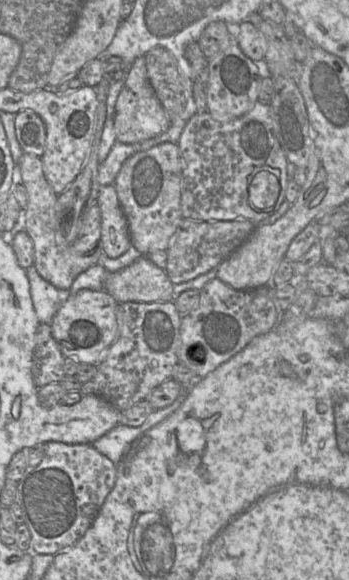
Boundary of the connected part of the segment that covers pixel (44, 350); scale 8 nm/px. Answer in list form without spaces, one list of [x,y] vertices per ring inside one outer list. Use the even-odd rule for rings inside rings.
[[[40,323],[32,363],[33,380],[37,388],[63,380],[64,358],[53,338],[50,324]]]

